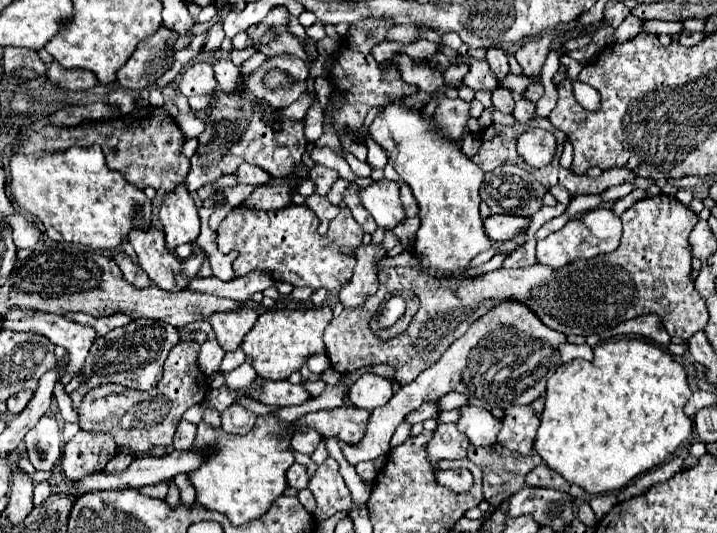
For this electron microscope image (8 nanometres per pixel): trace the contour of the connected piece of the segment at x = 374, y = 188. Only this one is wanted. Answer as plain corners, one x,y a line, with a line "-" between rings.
391,180
373,182
369,188
361,190
361,202
375,218
375,222
387,230
393,230
399,222
403,222
405,210
399,200
399,184

